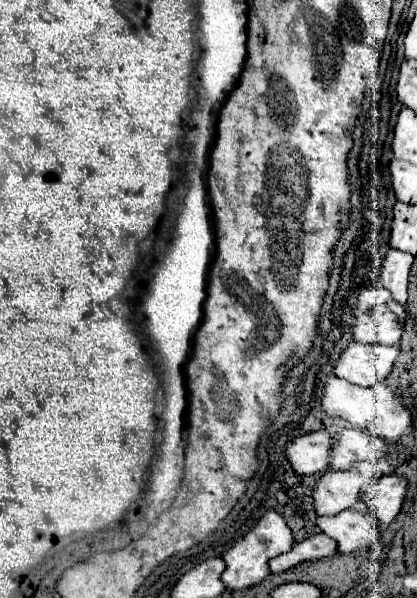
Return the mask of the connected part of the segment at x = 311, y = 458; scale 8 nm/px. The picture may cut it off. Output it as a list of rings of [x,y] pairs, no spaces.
[[[328,429],[300,435],[290,439],[284,445],[284,455],[294,473],[312,475],[318,471],[326,471],[330,465],[328,453],[332,445],[332,433]]]

